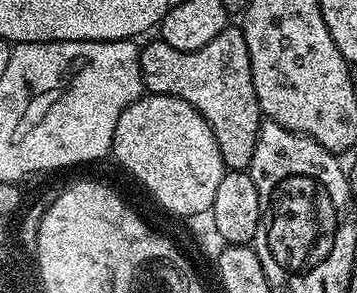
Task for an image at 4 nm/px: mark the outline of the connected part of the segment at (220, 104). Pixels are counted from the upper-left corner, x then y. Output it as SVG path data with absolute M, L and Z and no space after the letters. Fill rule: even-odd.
M226 26L219 35L212 37L212 41L208 41L208 45L204 45L204 49L195 51L172 49L172 45L161 41L143 42L138 56L143 88L152 95L171 95L188 101L188 105L208 121L227 168L246 171L252 161L252 149L256 145L263 113L256 101L248 41L244 41L241 26Z

